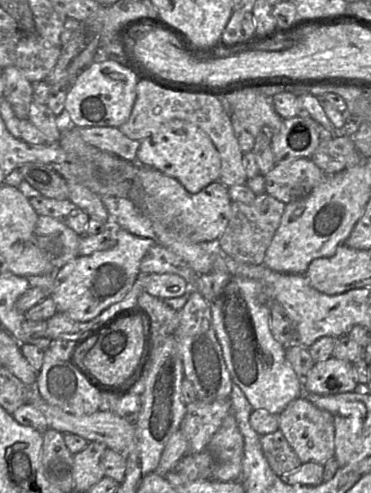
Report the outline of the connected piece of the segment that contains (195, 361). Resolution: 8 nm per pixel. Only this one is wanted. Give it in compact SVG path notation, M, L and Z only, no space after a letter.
M189 290L189 298L180 310L180 322L174 336L182 360L183 375L192 383L197 401L212 402L229 397L233 380L213 327L210 302L197 290Z

